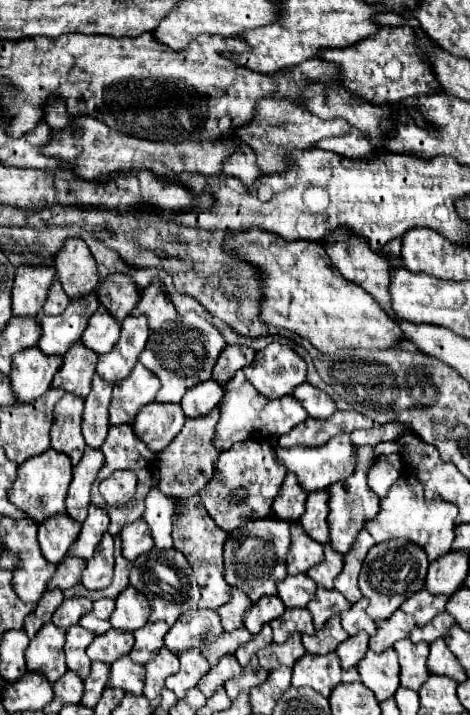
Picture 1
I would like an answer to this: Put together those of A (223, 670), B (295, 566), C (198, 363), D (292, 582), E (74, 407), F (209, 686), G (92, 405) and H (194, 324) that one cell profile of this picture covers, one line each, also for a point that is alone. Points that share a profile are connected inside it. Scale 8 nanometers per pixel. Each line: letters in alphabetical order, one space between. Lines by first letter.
A F
B
C H
D
E
G

